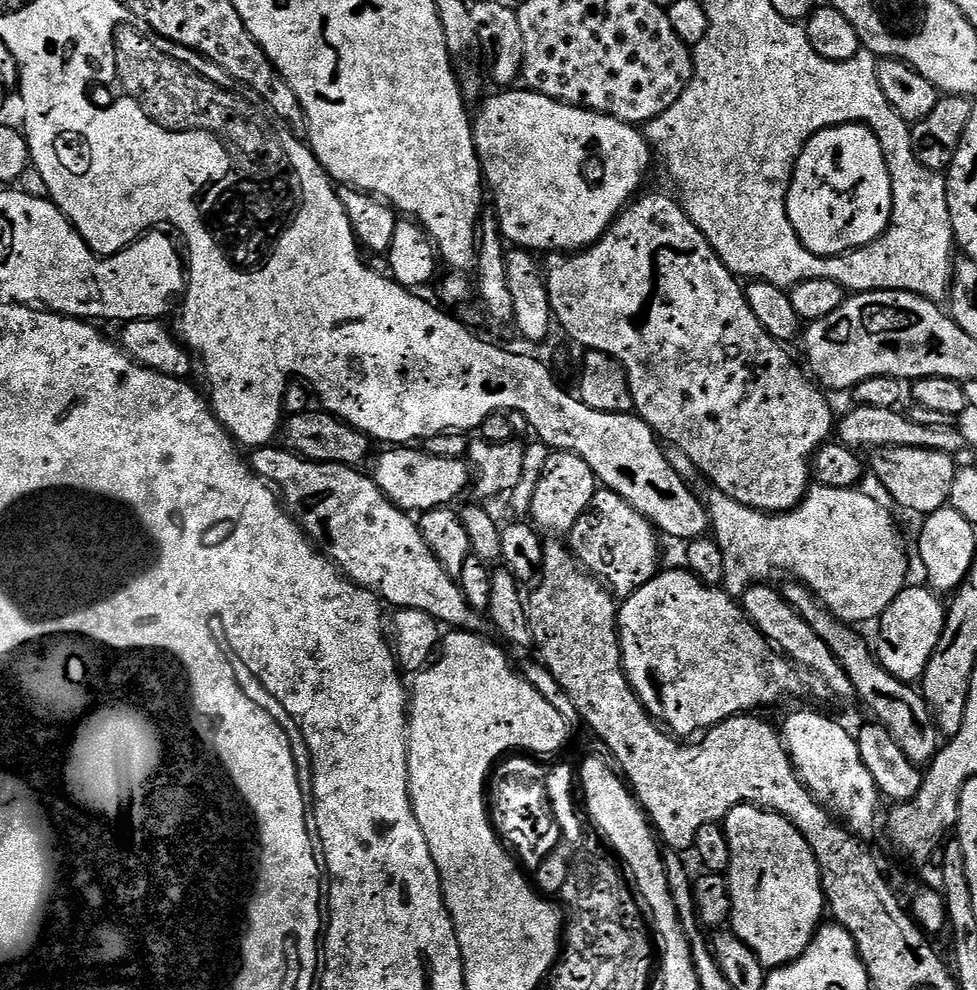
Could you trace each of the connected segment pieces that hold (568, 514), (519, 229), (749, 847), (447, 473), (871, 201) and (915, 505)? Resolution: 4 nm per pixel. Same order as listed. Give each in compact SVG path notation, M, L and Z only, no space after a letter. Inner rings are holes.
M553 451L546 462L546 470L542 470L542 478L538 478L538 486L534 490L532 511L530 513L531 523L541 533L547 534L549 532L552 535L549 537L567 537L568 533L572 531L572 528L578 522L578 518L582 518L584 511L592 505L592 499L597 490L598 481L594 470L590 470L590 465L582 462L582 458L578 458L578 454Z
M500 90L488 101L485 99L479 105L480 113L474 116L474 135L476 137L476 157L480 160L480 171L486 181L490 200L496 203L494 215L500 222L500 232L509 245L520 250L531 250L533 253L548 252L547 254L571 254L598 243L608 231L608 227L616 221L617 216L628 207L630 201L641 191L640 183L648 172L648 167L654 161L654 153L644 138L639 127L624 124L613 116L603 116L600 112L591 112L588 108L575 108L572 104L563 104L557 100L546 98L531 90Z
M739 804L722 821L730 846L730 862L726 879L732 898L730 931L737 936L764 964L765 969L783 968L799 958L810 946L816 929L826 912L824 887L820 881L820 867L802 834L786 818L776 812L765 812L752 804Z
M392 446L376 460L376 485L394 506L409 514L423 514L451 505L464 491L469 491L474 473L467 459L438 458L416 446Z
M840 124L836 128L827 128L821 132L817 132L815 136L810 138L810 142L805 146L798 158L796 169L792 175L792 185L788 191L787 201L788 217L798 234L798 238L818 258L841 256L843 252L851 252L854 248L861 248L870 242L879 240L884 235L884 231L888 229L889 224L892 223L892 179L890 178L890 170L886 166L886 158L884 157L882 146L878 142L878 138L864 124Z
M882 448L871 453L870 472L880 479L880 484L892 495L892 500L908 512L927 514L937 512L948 504L950 488L958 467L957 461L946 452L928 448Z

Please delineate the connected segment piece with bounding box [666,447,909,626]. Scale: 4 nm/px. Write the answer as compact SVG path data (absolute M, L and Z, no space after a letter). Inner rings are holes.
M669 447L666 455L670 466L675 472L688 483L689 488L696 493L704 502L704 507L708 510L708 519L710 521L711 531L714 533L714 539L718 547L722 550L722 558L726 562L726 574L724 575L723 589L729 592L731 596L740 598L743 597L744 591L757 582L763 581L764 576L771 568L777 568L780 572L793 572L795 579L799 583L805 584L813 594L820 599L824 607L829 608L834 613L838 620L843 620L849 626L861 626L867 620L872 622L879 621L880 615L884 613L890 606L890 602L894 602L894 598L898 598L898 594L909 583L908 580L908 552L904 549L904 540L900 537L900 528L896 525L896 520L875 500L872 496L867 496L866 493L860 492L856 488L822 488L812 486L808 489L807 496L801 500L800 505L792 509L790 512L782 512L779 514L769 514L760 512L756 508L749 508L747 504L739 504L734 498L730 498L722 490L718 490L716 485L705 480L704 476L694 466L694 462L681 450L681 448Z

